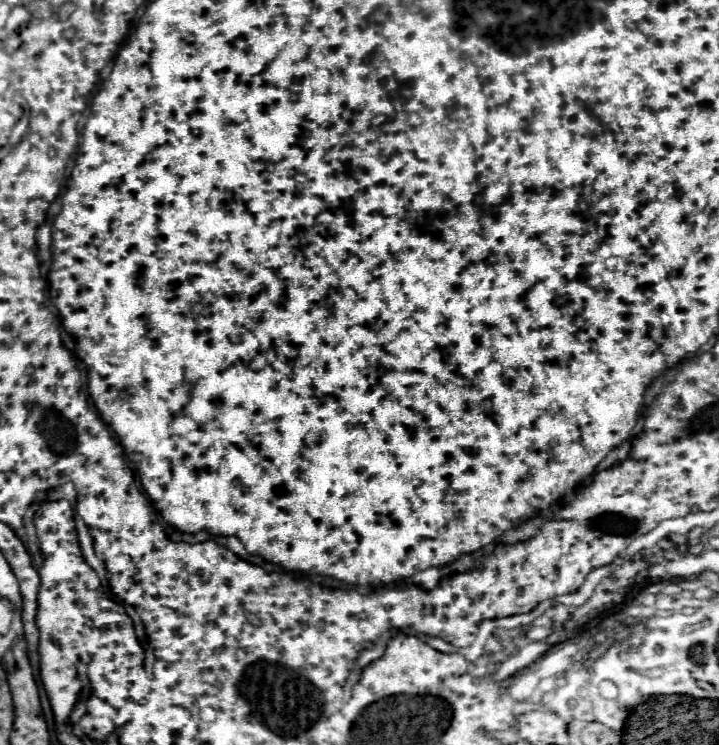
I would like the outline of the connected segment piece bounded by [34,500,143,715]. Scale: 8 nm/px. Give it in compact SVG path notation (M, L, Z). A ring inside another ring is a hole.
M67 500L42 502L35 511L34 525L43 557L39 567L41 589L37 597L41 681L51 705L57 707L57 715L69 715L81 691L81 681L75 669L75 661L81 655L101 659L133 655L141 661L143 645L137 641L133 621L125 613L123 605L103 593L97 573L85 563L70 503Z

